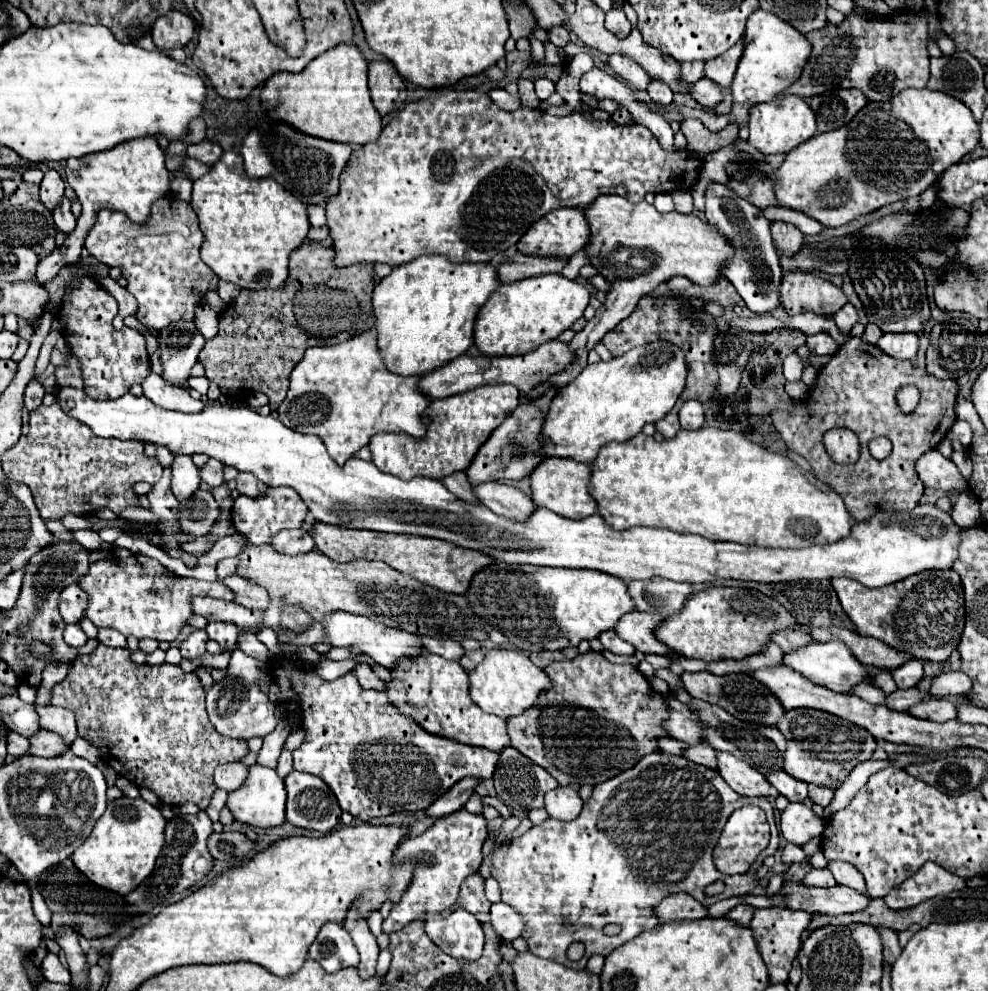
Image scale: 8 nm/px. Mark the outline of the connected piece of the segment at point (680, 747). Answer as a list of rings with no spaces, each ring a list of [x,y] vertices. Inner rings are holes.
[[[659,739],[659,747],[663,753],[669,753],[669,755],[683,755],[683,751],[687,749],[685,743],[677,741],[677,739]]]

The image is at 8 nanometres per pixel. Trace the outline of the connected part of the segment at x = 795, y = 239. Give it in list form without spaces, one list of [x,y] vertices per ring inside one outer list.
[[[773,221],[771,233],[773,233],[773,243],[781,255],[797,255],[797,251],[803,245],[803,233],[791,223]]]

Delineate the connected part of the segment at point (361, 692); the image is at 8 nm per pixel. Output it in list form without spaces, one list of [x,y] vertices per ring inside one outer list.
[[[275,655],[267,663],[273,667],[273,681],[281,689],[282,706],[287,710],[290,710],[290,706],[299,706],[305,739],[301,747],[293,751],[295,769],[321,777],[337,795],[341,809],[349,811],[355,819],[371,821],[401,811],[425,811],[463,777],[489,779],[495,771],[499,753],[481,747],[469,747],[451,739],[441,739],[439,735],[429,735],[423,731],[423,727],[417,727],[413,719],[401,715],[397,707],[389,703],[385,693],[363,689],[353,673],[337,677],[335,681],[323,681],[303,659],[285,659],[283,655]]]

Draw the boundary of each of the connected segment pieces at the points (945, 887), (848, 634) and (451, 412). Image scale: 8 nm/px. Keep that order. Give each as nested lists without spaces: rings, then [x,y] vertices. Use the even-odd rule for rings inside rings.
[[[929,861],[913,877],[905,879],[899,887],[891,889],[885,899],[889,909],[901,911],[919,905],[937,895],[947,895],[951,891],[965,889],[965,879],[949,873],[941,865]]]
[[[841,627],[811,629],[811,633],[813,633],[813,639],[821,641],[821,643],[833,641],[833,639],[843,641],[863,665],[885,667],[885,669],[893,671],[893,669],[901,667],[903,663],[907,663],[909,659],[913,659],[913,655],[909,655],[909,653],[895,651],[893,647],[885,645],[883,641],[877,641],[873,637],[865,637],[865,635],[861,637],[859,633],[849,631],[849,629],[841,629]]]
[[[483,385],[467,393],[435,399],[433,407],[429,407],[425,437],[415,441],[403,433],[379,433],[369,443],[373,463],[379,471],[407,481],[413,477],[431,477],[441,481],[443,477],[469,467],[479,447],[489,439],[493,429],[497,429],[503,419],[515,411],[517,403],[519,391],[513,385]]]

